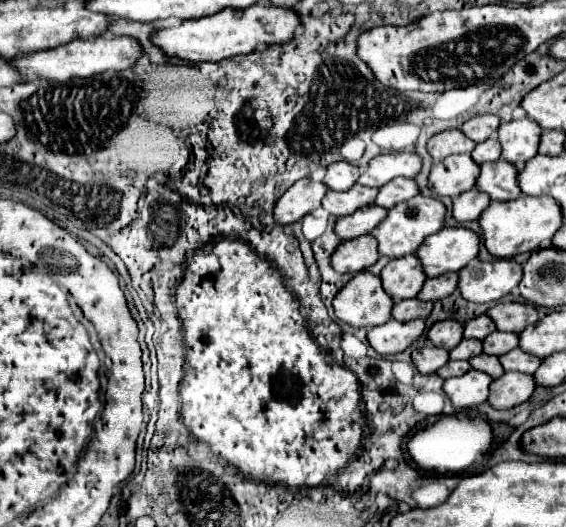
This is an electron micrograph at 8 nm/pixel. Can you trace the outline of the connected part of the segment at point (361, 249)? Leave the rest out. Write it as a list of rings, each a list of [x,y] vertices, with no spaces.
[[[368,235],[350,239],[350,241],[342,241],[330,257],[332,269],[342,275],[360,273],[362,269],[366,269],[378,261],[380,255],[378,255],[376,247],[378,247],[376,241]]]

